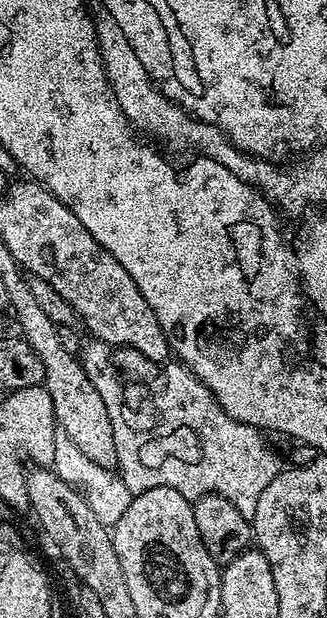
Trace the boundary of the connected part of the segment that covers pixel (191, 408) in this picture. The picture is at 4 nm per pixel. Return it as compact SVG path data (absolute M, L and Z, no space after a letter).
M94 338L88 339L88 341L88 344L86 341L82 345L77 359L79 365L85 370L85 374L89 374L89 382L93 382L93 386L97 386L97 394L101 394L101 398L105 401L105 410L109 410L109 422L113 422L113 446L117 446L117 472L123 478L125 486L128 487L130 492L138 494L145 490L153 490L153 486L169 486L169 490L177 490L177 494L181 494L186 500L192 502L198 500L201 496L206 496L208 492L215 492L221 498L229 498L229 502L233 502L233 506L237 506L237 510L241 510L243 516L254 517L257 510L257 501L261 499L265 486L269 486L269 482L273 482L273 478L277 478L277 474L281 471L278 454L267 445L266 438L268 439L268 437L260 429L249 426L245 422L237 422L232 416L225 414L225 410L215 401L212 392L188 368L184 368L182 363L168 363L166 365L168 368L164 372L162 369L146 386L142 383L124 382L120 379L119 369L115 367L112 345Z

